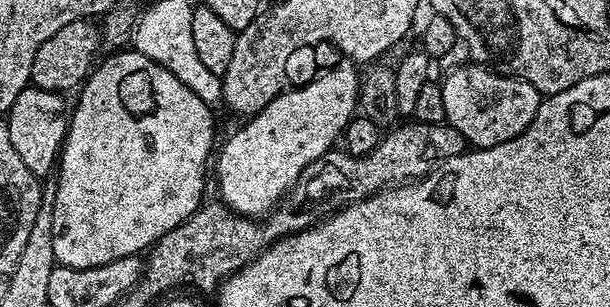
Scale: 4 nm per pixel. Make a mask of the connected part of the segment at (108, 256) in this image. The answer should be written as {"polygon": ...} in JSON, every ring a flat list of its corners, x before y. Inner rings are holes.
{"polygon":[[121,48,115,52,107,55,109,58,104,63,101,61,99,65,93,69,92,73,88,75,86,81,83,83,82,89,79,91,80,99,77,100,76,106,74,102,74,109,70,114,70,121,68,123,68,134,64,138,64,147,60,152,58,159,58,173,55,175,56,187,54,187,54,228,52,229,52,239,54,240,54,256,57,263,62,266,73,266,74,268,86,268,87,266,101,266,102,264,110,264,114,260,119,258,131,258,137,253,136,246,140,250,147,251,149,248,155,246,156,242,160,239,161,234,170,232,174,228,178,228,184,223,184,219,187,215,193,214,194,211,202,204,202,197,200,195,204,192,204,173,209,173,210,159,214,154,214,146,208,142,212,142,216,138,216,122,212,119,212,110,207,105,209,104,205,99,200,98,194,92,190,92,190,88,186,88,186,84,182,84,182,80,178,80,178,76,174,76,170,72,166,72,166,68,162,68,158,64,154,64,154,60,150,60,146,56,142,56,134,48]]}

